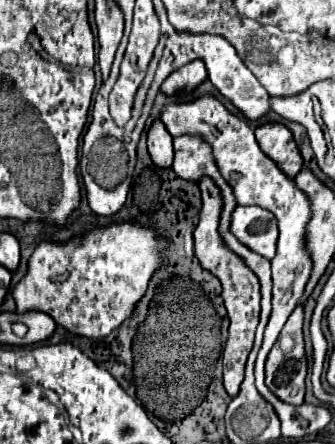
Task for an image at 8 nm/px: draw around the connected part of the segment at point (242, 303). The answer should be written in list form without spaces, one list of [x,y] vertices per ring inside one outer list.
[[[208,176],[200,178],[198,186],[202,190],[202,210],[200,210],[200,224],[194,230],[196,258],[200,260],[202,268],[210,270],[222,282],[222,298],[224,298],[224,306],[226,306],[228,318],[230,318],[230,334],[228,334],[228,340],[224,346],[224,388],[230,396],[236,396],[240,390],[240,384],[244,380],[246,358],[254,346],[254,332],[258,326],[260,298],[262,298],[260,282],[258,282],[256,274],[252,274],[252,270],[248,270],[248,266],[244,266],[242,258],[232,254],[232,250],[228,250],[228,246],[224,246],[224,242],[220,242],[218,226],[220,226],[220,214],[224,208],[220,188]]]

